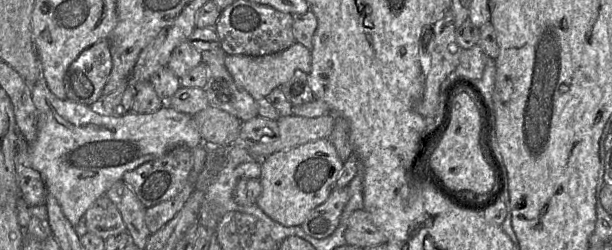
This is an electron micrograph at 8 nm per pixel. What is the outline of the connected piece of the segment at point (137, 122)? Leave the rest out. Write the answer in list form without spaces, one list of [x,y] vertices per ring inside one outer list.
[[[41,76],[31,88],[32,100],[36,108],[36,125],[37,125],[37,137],[35,142],[28,146],[28,162],[31,167],[38,171],[43,179],[47,193],[52,194],[58,201],[64,216],[68,219],[73,227],[76,227],[78,223],[83,218],[87,209],[101,196],[105,195],[106,191],[116,182],[122,180],[123,175],[128,172],[136,169],[140,165],[158,159],[168,153],[175,147],[185,146],[189,149],[194,149],[195,147],[203,144],[202,137],[200,132],[195,124],[193,116],[184,114],[182,112],[176,111],[169,105],[165,104],[159,110],[146,113],[138,114],[132,111],[124,113],[123,115],[105,115],[100,113],[100,110],[93,110],[87,105],[80,104],[68,99],[61,100],[58,99],[55,95],[51,93],[48,89],[46,82]]]

